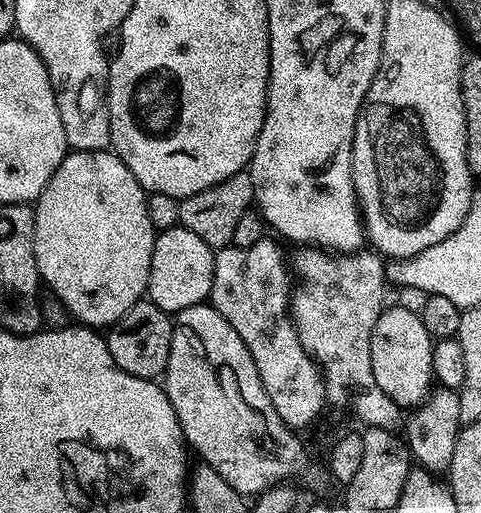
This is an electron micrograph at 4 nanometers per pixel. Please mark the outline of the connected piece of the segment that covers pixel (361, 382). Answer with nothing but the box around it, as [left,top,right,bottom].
[288,248,404,432]

